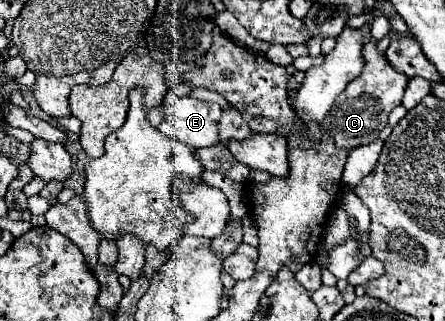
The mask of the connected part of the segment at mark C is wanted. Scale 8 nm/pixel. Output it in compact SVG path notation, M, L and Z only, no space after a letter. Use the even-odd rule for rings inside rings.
M374 41L364 45L362 59L362 73L346 85L346 89L336 97L336 103L326 115L326 119L320 123L322 129L334 139L334 145L346 151L378 139L378 133L386 127L390 111L400 105L404 89L408 85L408 79L402 77L402 73L398 73L396 69L390 69L386 57L376 51Z

